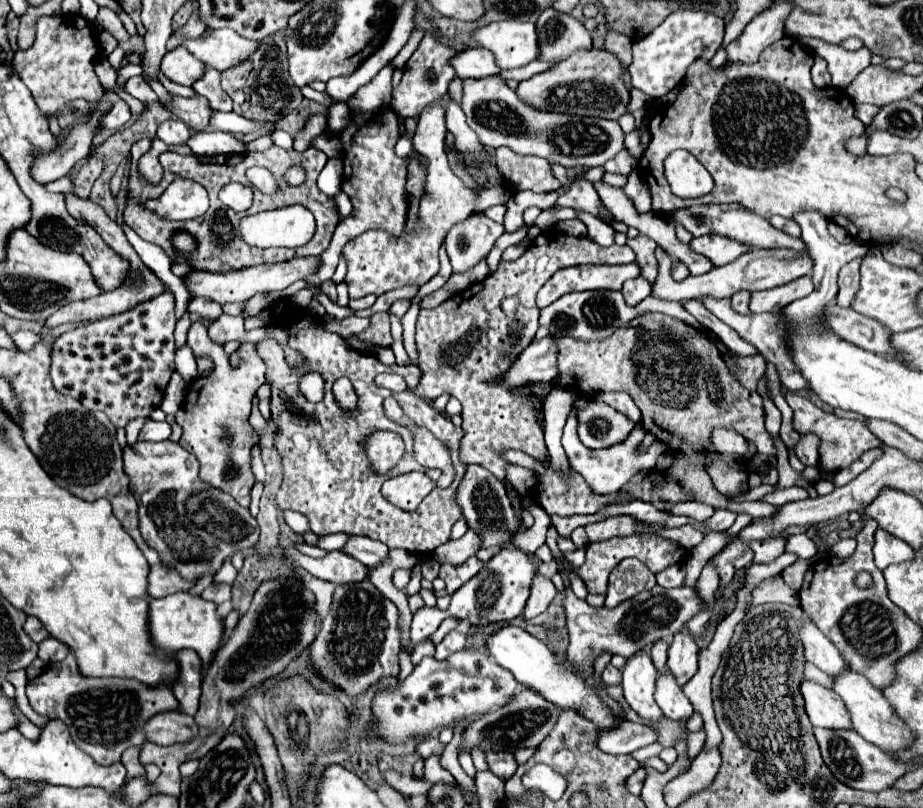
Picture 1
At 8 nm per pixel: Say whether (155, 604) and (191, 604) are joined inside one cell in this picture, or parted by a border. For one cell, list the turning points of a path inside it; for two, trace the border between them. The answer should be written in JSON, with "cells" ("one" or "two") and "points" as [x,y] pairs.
{"cells":"one","points":[[187,598]]}

